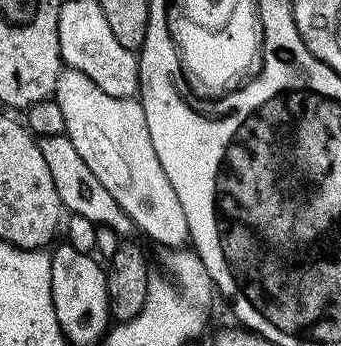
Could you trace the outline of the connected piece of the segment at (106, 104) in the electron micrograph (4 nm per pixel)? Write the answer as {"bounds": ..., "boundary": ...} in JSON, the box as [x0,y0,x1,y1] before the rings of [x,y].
{"bounds":[54,68,189,247],"boundary":[[[61,68],[60,78],[56,81],[54,100],[62,109],[65,119],[64,133],[78,147],[78,155],[86,159],[86,167],[98,175],[102,187],[118,199],[118,207],[130,215],[133,226],[140,229],[152,241],[163,247],[184,247],[189,244],[186,211],[182,211],[182,203],[178,203],[178,195],[174,195],[174,187],[170,187],[170,179],[166,179],[166,171],[162,171],[162,163],[158,163],[158,155],[154,151],[154,143],[150,143],[150,127],[146,127],[146,111],[142,111],[139,100],[131,97],[115,97],[106,95],[102,87],[77,69]]]}

